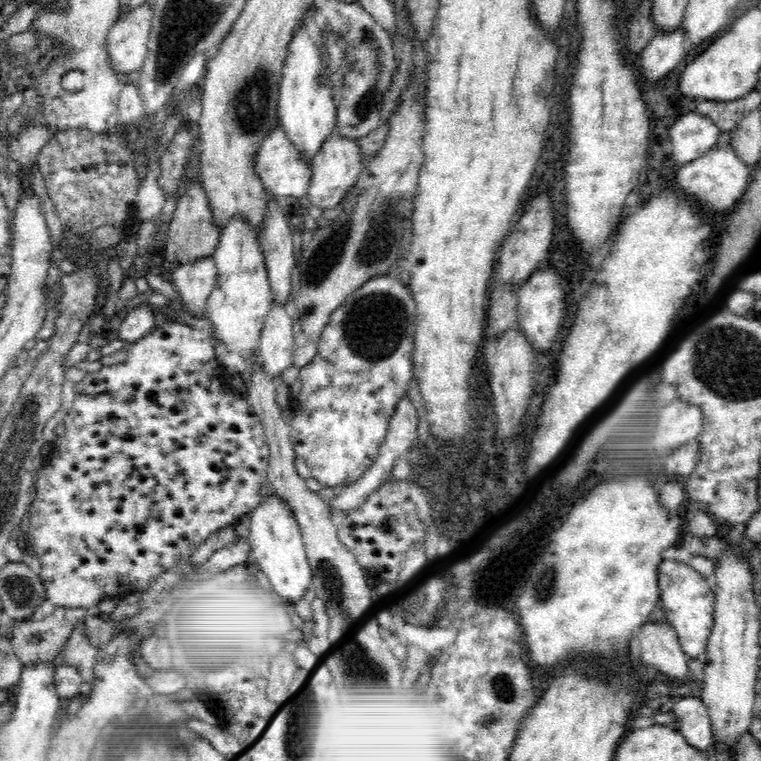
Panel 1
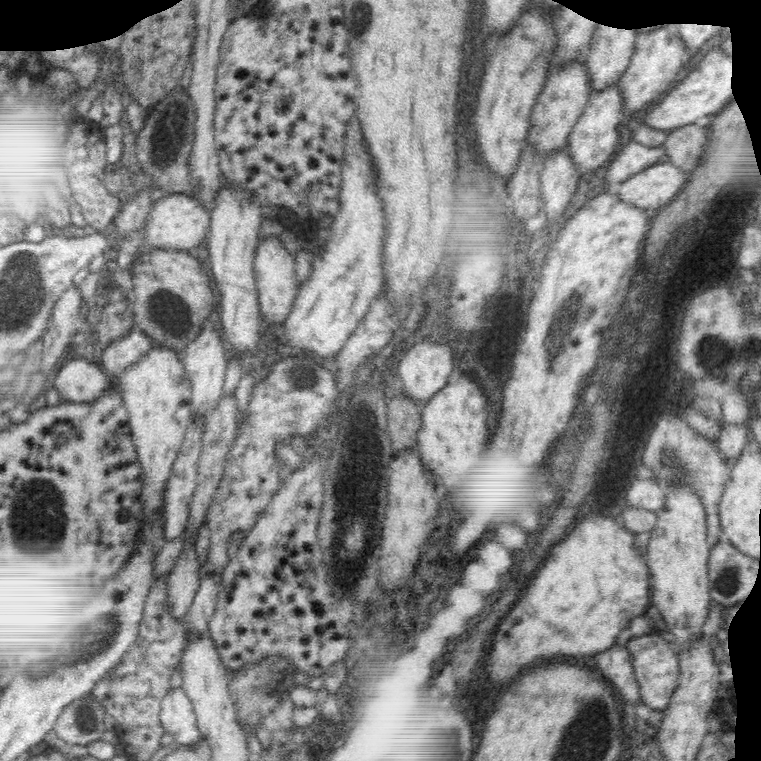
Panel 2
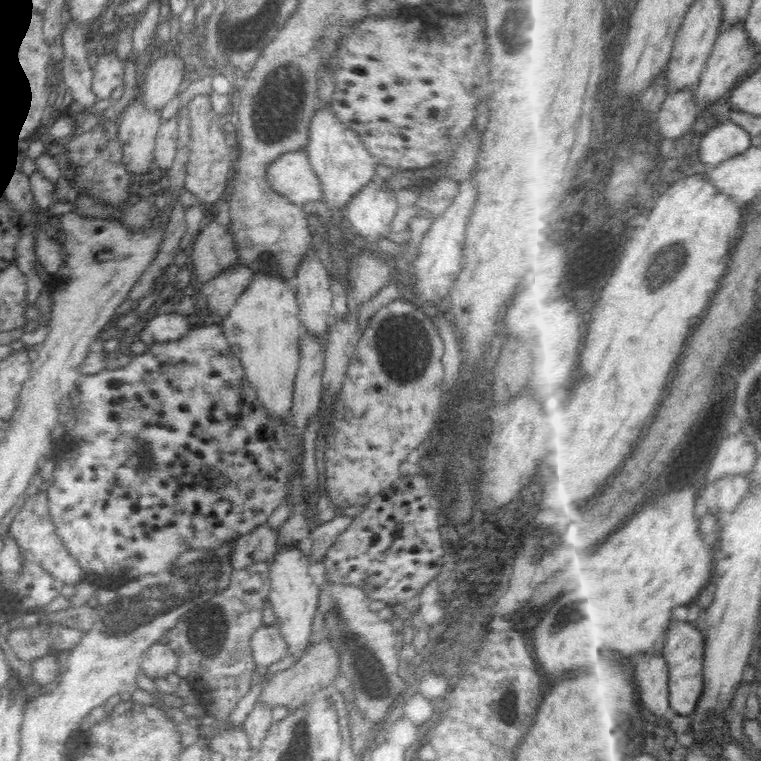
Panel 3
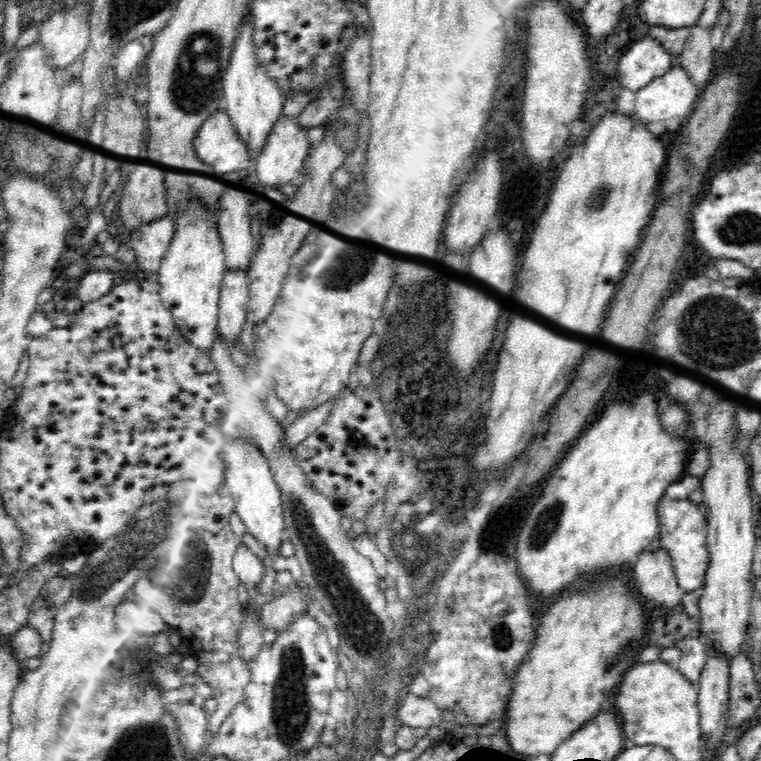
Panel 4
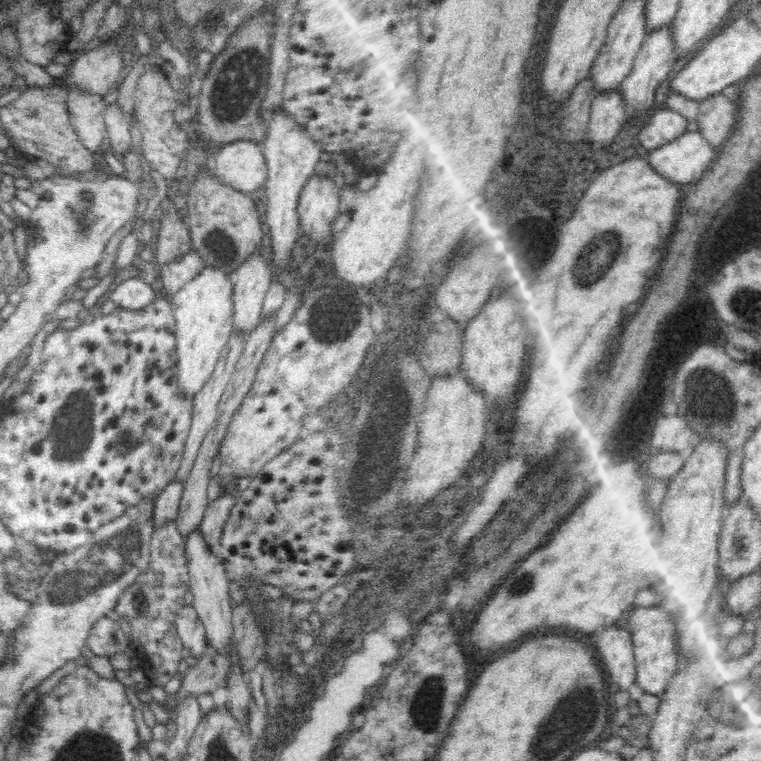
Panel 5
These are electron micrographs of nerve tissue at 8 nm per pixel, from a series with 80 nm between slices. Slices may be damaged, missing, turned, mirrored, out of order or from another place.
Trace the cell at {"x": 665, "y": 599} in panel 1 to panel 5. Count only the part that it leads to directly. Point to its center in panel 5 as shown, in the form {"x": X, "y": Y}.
{"x": 652, "y": 630}

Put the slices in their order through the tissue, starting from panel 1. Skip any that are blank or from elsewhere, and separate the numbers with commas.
1, 4, 3, 5, 2

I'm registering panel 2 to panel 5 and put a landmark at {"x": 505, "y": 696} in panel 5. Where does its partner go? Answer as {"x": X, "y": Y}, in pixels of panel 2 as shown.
{"x": 517, "y": 744}

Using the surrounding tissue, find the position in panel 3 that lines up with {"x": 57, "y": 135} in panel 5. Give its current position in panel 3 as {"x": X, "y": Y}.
{"x": 108, "y": 170}

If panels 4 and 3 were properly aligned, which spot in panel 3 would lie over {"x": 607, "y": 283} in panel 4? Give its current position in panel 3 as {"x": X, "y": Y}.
{"x": 672, "y": 343}

